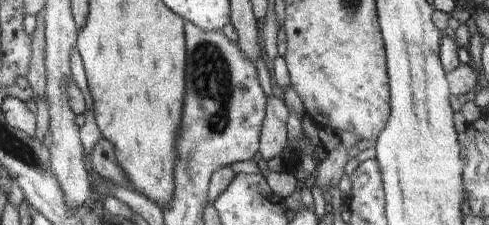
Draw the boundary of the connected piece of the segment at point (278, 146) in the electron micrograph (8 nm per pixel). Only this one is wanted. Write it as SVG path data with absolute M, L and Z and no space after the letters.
M275 97L267 98L265 117L259 140L260 158L266 162L280 156L287 146L287 120L289 111L284 100Z

